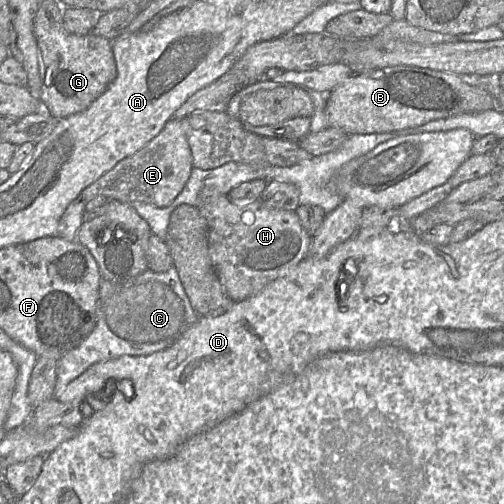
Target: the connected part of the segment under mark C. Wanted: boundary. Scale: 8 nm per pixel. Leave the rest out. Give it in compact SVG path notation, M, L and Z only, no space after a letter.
M175 267L164 272L148 269L122 281L102 278L95 328L77 347L57 360L56 392L98 362L124 355L147 356L171 347L199 318Z

